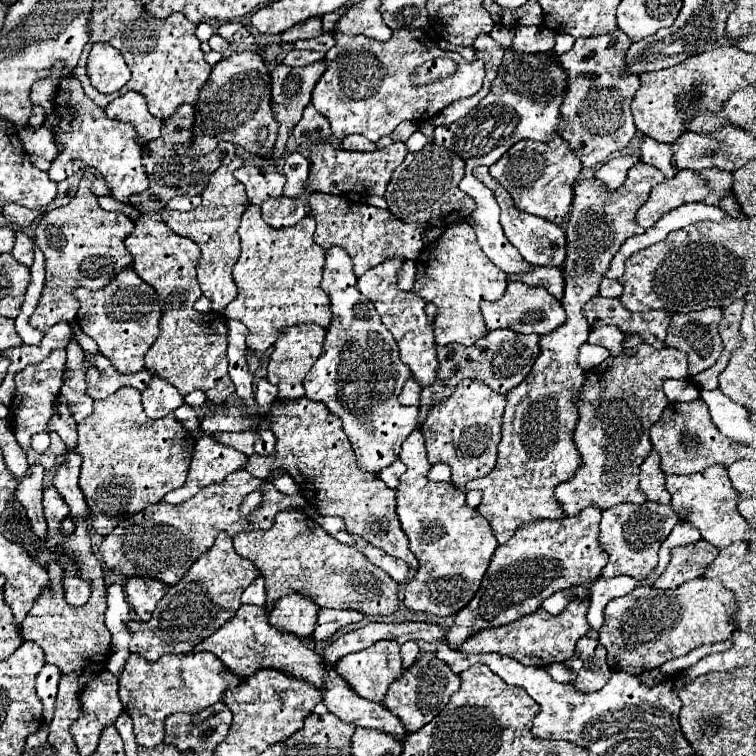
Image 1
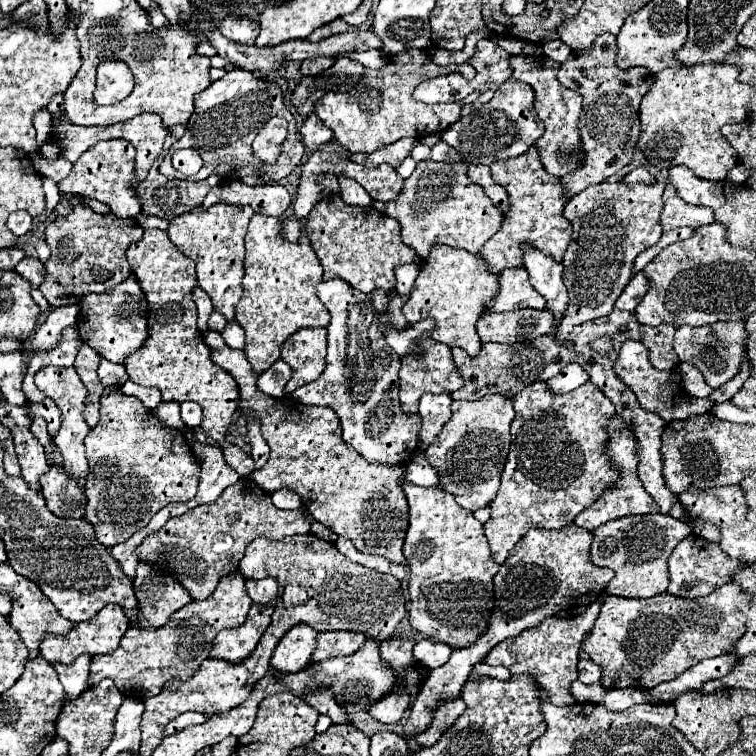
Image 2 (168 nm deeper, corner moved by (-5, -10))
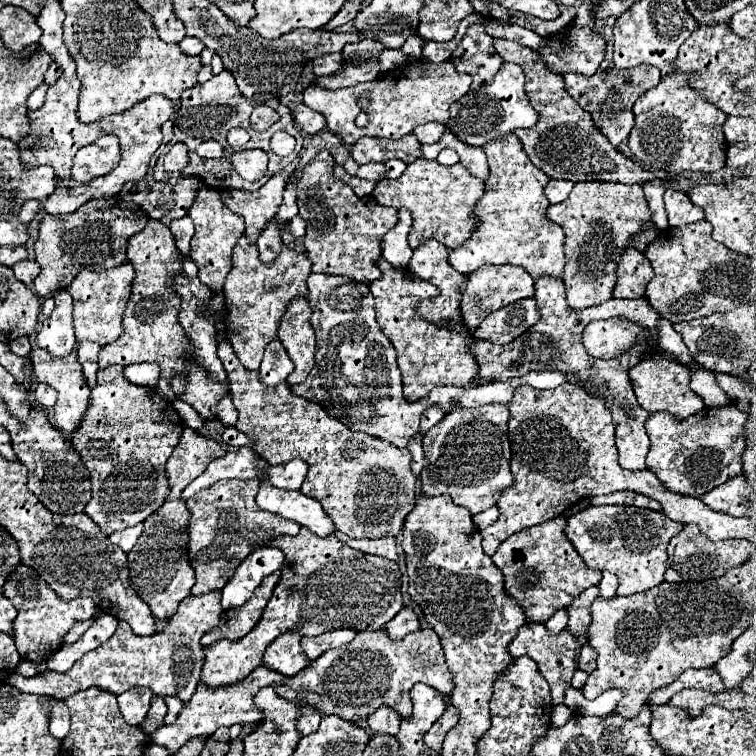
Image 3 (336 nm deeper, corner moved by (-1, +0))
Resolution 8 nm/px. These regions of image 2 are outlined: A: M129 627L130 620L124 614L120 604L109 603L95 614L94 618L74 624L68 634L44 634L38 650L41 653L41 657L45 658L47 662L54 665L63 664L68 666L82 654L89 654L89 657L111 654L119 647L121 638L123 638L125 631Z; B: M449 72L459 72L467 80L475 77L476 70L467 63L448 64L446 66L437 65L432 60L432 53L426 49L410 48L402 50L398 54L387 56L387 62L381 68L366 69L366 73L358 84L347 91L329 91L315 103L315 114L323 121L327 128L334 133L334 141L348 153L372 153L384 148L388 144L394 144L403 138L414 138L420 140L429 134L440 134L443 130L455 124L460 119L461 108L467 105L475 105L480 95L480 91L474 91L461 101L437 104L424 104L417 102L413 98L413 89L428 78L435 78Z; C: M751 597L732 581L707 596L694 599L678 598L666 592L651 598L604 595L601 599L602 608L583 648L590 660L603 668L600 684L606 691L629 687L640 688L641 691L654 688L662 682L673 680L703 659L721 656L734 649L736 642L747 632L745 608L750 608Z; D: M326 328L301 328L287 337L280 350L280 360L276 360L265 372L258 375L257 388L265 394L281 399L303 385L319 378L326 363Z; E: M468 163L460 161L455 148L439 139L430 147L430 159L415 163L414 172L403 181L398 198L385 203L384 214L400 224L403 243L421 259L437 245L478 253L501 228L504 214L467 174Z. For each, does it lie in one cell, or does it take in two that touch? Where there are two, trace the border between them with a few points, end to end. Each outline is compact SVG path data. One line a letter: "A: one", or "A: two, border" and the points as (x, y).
A: one
B: one
C: one
D: two, border (280, 360), (291, 371), (289, 379), (283, 388), (286, 394)
E: two, border (430, 159), (450, 162), (459, 161)

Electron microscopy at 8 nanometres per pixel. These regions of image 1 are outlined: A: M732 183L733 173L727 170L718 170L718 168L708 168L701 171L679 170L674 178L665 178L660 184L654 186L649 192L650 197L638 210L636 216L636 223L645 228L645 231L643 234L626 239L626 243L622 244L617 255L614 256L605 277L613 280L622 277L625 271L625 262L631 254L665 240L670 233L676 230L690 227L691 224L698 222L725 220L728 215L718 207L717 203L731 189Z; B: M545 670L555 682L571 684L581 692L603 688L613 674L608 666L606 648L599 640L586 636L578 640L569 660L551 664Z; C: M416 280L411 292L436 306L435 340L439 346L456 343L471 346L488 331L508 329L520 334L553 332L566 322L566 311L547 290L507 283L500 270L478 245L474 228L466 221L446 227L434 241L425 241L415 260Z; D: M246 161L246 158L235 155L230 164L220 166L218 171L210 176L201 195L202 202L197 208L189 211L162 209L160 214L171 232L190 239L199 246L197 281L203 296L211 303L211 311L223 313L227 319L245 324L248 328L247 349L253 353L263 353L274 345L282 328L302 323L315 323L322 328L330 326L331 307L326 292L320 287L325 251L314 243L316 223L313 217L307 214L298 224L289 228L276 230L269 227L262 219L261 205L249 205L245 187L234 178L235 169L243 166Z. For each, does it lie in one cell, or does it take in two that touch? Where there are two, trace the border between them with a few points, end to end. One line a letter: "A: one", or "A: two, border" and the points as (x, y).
A: two, border (716, 205), (706, 204), (702, 201), (683, 203), (663, 214), (650, 227), (645, 229)
B: two, border (562, 663), (574, 673), (575, 677), (571, 685)
C: two, border (508, 283), (503, 294), (498, 299), (484, 300), (479, 305), (483, 322), (488, 330)
D: two, border (249, 205), (241, 214), (237, 226), (240, 253), (231, 270), (237, 291), (223, 312)

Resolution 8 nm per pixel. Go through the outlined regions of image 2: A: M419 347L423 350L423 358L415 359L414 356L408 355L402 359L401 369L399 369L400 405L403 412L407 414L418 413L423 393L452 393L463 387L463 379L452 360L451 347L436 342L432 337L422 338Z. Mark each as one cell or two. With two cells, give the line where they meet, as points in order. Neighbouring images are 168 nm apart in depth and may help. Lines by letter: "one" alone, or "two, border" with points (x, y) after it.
A: one

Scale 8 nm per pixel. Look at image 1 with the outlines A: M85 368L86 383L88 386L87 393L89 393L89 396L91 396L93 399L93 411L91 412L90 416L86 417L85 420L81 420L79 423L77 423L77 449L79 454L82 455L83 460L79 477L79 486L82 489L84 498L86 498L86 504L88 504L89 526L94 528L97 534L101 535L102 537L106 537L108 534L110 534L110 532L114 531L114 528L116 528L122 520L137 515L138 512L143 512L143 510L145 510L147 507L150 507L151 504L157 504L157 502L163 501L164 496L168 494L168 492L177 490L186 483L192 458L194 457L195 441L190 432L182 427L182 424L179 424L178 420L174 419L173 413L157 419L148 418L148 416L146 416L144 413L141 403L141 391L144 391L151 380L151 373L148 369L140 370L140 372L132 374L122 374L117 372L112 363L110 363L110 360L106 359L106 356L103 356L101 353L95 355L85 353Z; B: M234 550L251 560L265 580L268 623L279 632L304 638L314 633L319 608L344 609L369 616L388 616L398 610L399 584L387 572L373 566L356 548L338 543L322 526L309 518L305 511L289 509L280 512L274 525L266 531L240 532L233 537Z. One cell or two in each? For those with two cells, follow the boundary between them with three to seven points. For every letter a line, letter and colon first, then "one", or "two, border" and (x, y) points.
A: two, border (140, 391), (129, 385), (124, 385), (103, 398), (93, 399)
B: two, border (319, 607), (304, 595), (292, 591), (284, 595), (269, 611)

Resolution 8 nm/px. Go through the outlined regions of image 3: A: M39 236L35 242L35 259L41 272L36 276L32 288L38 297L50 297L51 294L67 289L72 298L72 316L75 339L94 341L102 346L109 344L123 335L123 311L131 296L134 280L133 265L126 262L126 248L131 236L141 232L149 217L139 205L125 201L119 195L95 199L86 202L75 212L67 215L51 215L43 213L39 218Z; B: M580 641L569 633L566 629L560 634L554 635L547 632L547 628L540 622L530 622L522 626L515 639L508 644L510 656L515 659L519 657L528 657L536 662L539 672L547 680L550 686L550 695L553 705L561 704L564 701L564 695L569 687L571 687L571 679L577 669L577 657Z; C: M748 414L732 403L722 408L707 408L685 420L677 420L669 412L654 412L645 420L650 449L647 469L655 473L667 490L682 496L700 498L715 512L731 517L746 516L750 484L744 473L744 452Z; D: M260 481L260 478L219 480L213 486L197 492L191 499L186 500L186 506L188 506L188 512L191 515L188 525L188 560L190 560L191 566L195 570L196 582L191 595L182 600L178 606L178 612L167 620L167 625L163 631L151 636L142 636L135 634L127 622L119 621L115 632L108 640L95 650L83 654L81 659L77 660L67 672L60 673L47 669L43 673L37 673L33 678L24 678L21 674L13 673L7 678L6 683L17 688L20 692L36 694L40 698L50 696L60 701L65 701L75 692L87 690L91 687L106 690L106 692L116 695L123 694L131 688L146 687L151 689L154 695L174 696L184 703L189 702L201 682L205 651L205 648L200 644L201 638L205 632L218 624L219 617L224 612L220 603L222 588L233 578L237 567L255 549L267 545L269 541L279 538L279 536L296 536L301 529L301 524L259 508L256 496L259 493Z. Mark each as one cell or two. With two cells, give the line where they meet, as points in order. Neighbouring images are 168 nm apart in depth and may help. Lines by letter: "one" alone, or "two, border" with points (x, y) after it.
A: two, border (126, 262), (107, 269), (90, 270), (83, 268), (73, 277), (66, 286), (67, 288)
B: one
C: two, border (743, 473), (741, 472), (727, 479), (699, 497)
D: two, border (219, 593), (217, 591), (209, 591), (201, 595), (191, 595)

